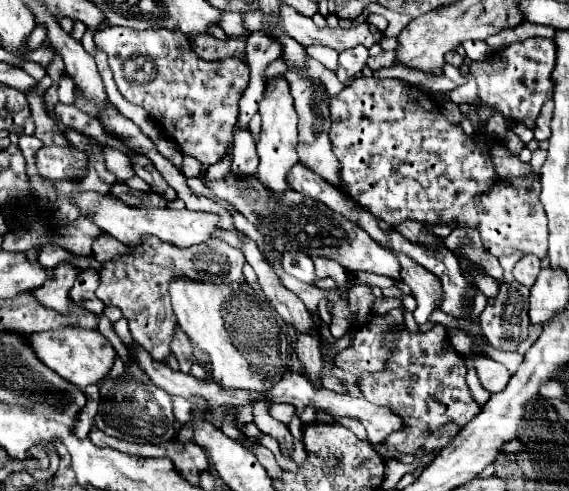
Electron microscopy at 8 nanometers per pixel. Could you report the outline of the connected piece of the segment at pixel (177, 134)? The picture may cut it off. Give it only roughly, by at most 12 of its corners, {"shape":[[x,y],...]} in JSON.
{"shape":[[95,34],[121,96],[183,154],[229,152],[249,82],[185,34]]}

